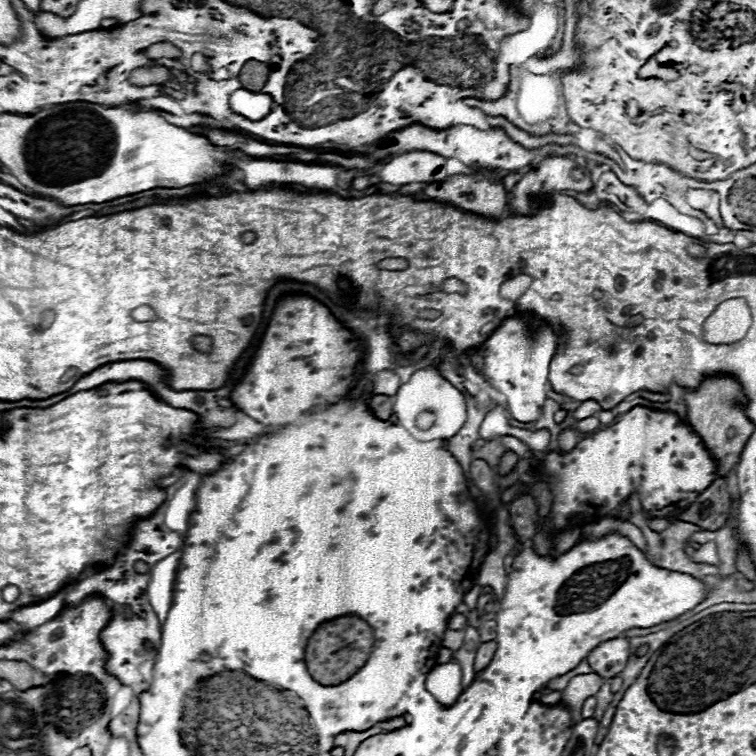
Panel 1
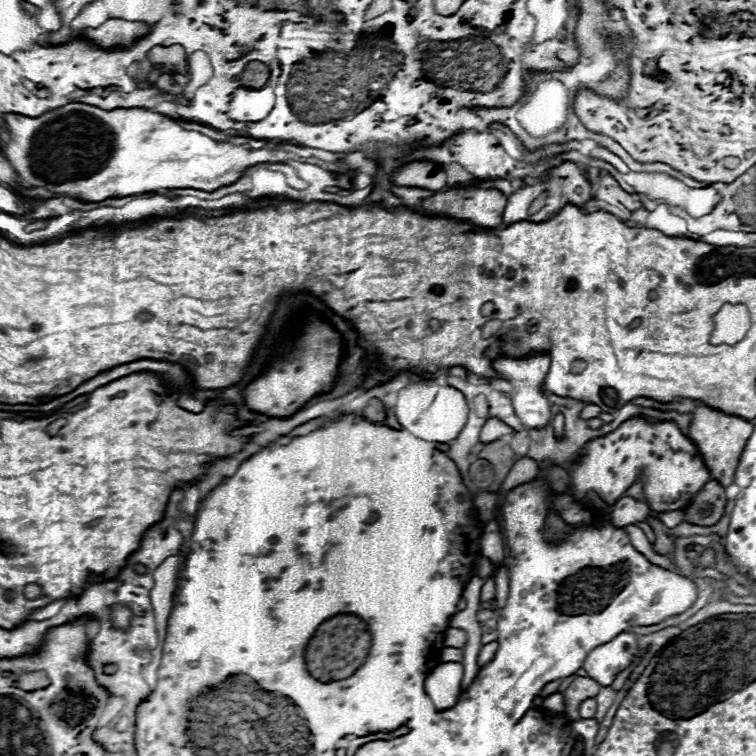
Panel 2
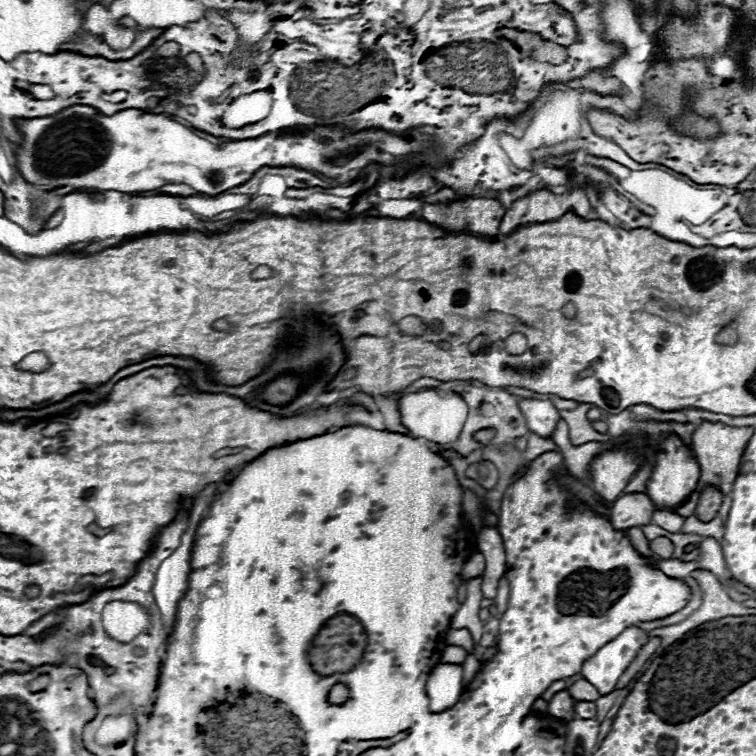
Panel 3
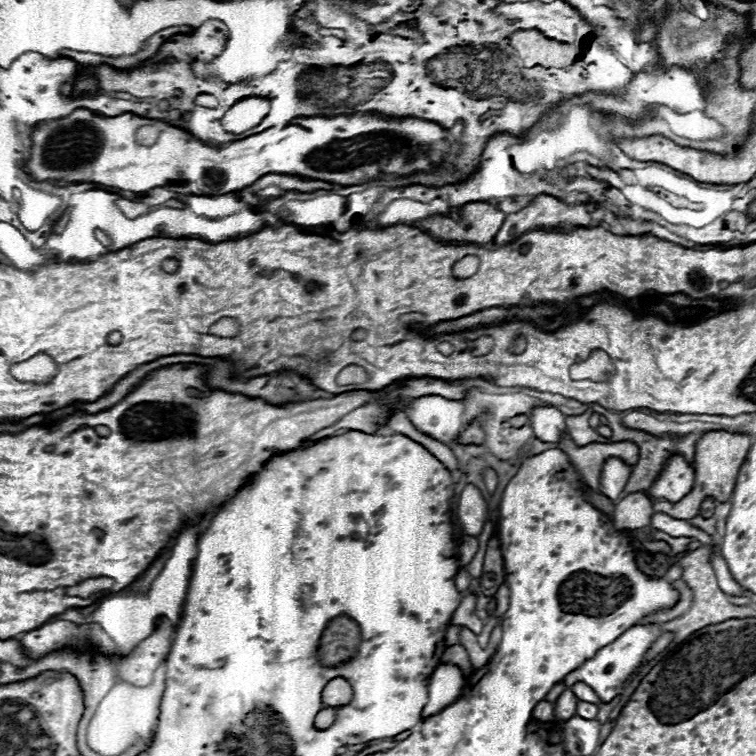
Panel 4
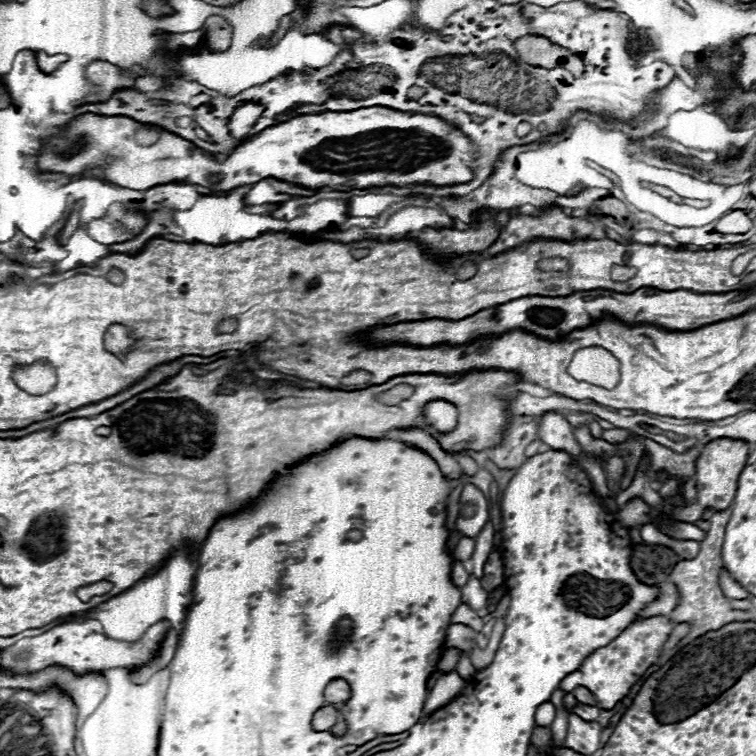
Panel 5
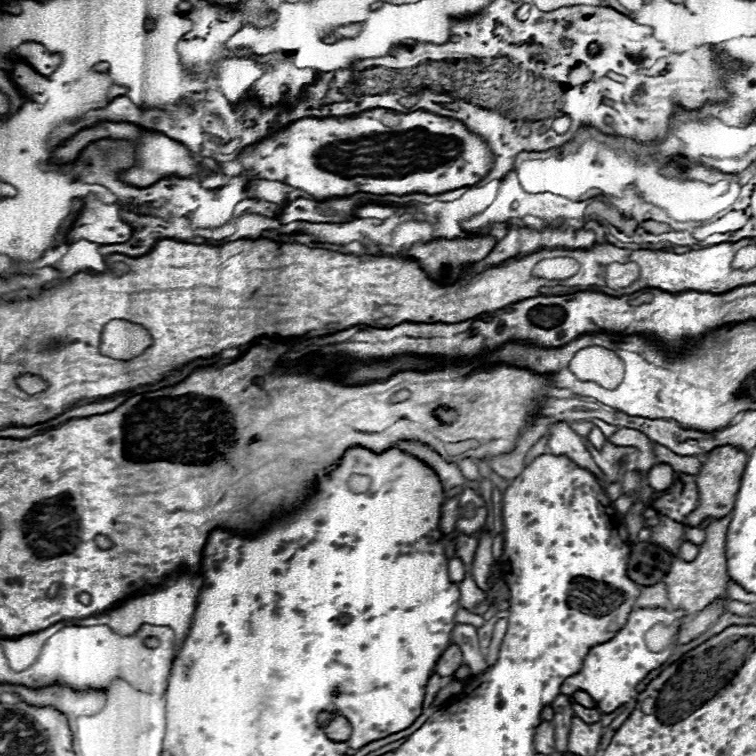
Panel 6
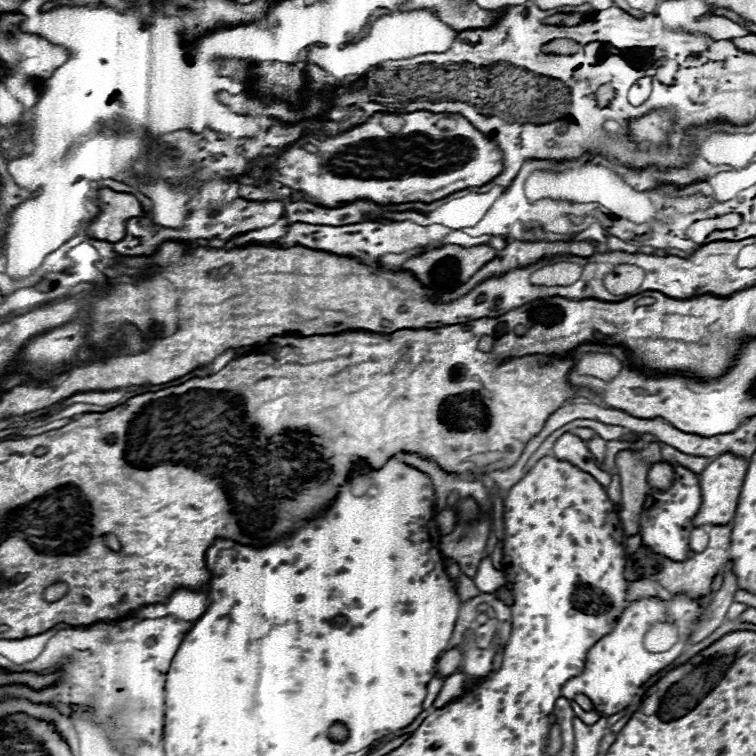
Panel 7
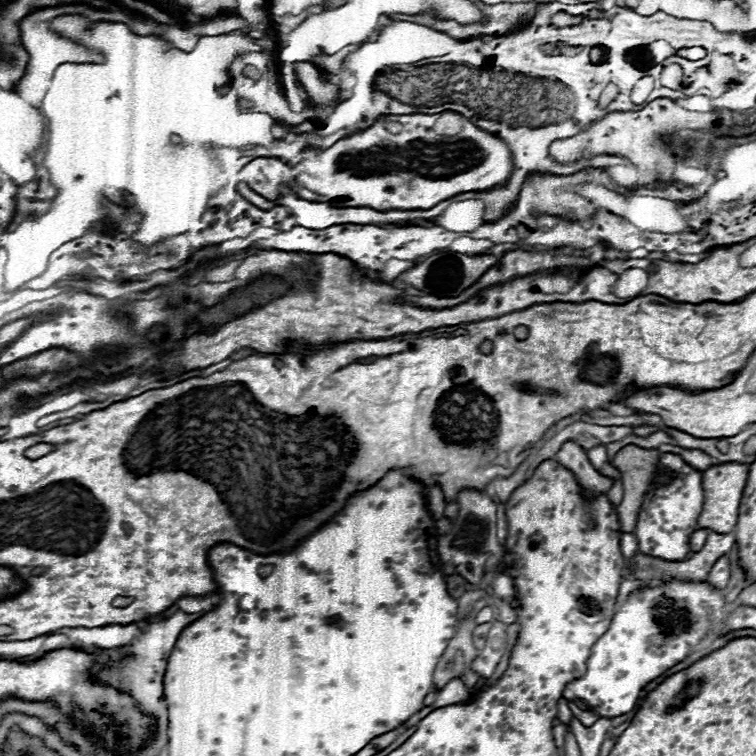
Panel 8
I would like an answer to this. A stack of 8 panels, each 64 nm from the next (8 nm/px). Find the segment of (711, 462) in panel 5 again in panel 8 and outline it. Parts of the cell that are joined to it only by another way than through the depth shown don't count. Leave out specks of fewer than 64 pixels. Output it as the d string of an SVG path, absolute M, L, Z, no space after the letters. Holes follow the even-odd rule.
M726 462L712 466L702 472L702 488L704 488L704 508L700 514L700 528L708 528L718 534L728 534L736 528L738 522L738 508L742 500L742 492L748 480L748 466L746 464L736 464L736 462Z

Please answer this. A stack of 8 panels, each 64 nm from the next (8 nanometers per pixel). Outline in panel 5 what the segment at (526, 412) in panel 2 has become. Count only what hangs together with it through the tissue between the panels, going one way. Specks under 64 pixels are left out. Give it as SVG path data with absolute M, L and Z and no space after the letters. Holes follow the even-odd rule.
M548 412L548 414L542 416L540 440L546 442L552 450L568 452L572 458L582 458L584 456L584 450L580 448L578 440L574 438L572 426L560 414Z

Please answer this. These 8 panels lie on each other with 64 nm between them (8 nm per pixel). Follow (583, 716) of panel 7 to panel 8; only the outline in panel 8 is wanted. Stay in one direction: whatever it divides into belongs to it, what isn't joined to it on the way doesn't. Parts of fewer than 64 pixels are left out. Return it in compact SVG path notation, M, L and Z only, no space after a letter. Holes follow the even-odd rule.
M568 702L568 708L572 710L572 716L574 716L574 718L578 718L584 726L592 726L592 724L598 720L598 716L596 716L596 714L592 714L590 710L580 710L574 702Z

